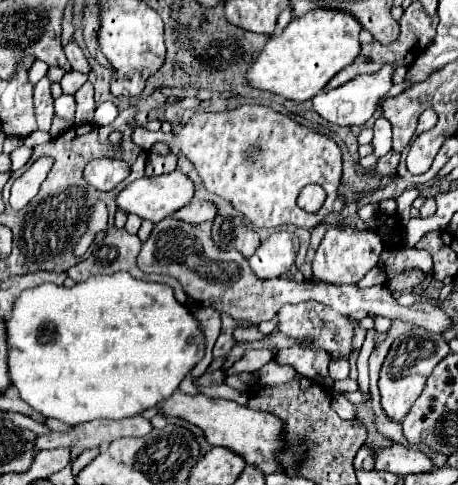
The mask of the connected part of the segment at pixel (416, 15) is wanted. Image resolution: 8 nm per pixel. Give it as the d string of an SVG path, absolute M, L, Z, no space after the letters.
M413 2L399 20L399 38L387 44L387 62L395 64L393 84L399 84L419 50L425 50L435 38L439 16L429 16L421 2Z

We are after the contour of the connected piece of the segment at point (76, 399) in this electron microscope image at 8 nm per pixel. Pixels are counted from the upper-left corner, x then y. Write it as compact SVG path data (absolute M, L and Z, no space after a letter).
M119 272L113 276L91 276L87 282L79 282L73 288L55 286L55 284L41 284L41 286L35 286L31 290L25 290L19 294L19 298L15 298L13 310L5 320L5 328L7 328L7 348L9 348L9 356L7 356L9 378L11 378L11 384L19 390L19 396L31 408L41 412L45 418L57 418L57 420L61 420L65 424L73 424L73 426L83 424L83 422L91 422L97 418L121 420L127 416L141 414L147 408L159 406L159 402L167 400L177 390L181 380L193 370L193 366L205 354L203 334L199 330L199 322L191 316L191 312L185 306L181 306L175 300L173 290L169 286L157 284L157 282L139 282L139 280L131 278L127 272Z

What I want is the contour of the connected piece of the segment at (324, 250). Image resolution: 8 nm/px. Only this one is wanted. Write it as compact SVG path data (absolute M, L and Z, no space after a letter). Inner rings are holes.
M351 226L329 228L327 236L323 238L315 262L313 262L313 274L311 282L331 282L331 284L357 284L373 266L377 266L377 260L381 256L383 242L379 234L367 230L358 230ZM375 248L379 248L375 252ZM365 262L367 266L361 266Z

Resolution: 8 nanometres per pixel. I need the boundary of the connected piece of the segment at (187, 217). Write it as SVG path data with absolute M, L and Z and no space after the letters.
M191 200L187 206L179 208L173 218L181 220L181 222L189 222L189 224L201 224L201 222L209 222L217 216L217 208L209 202L199 202L199 200Z

